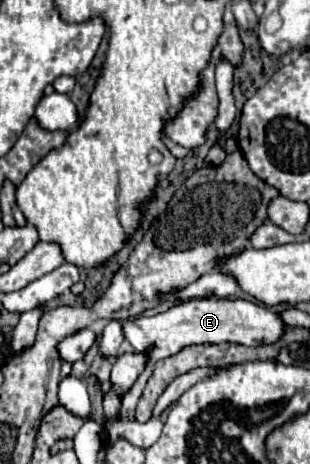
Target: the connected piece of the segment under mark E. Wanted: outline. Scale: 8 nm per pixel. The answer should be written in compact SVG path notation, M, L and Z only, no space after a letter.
M213 296L213 298L185 300L182 304L172 307L171 310L151 316L151 318L129 320L129 322L125 322L123 330L125 330L127 340L133 344L133 348L141 354L147 354L147 366L145 366L143 374L139 376L139 380L133 384L133 388L123 396L121 410L119 410L121 420L127 420L127 418L133 420L137 400L139 400L139 396L145 388L145 380L151 376L151 370L157 360L169 358L193 344L221 344L221 342L235 342L235 344L243 344L243 346L271 344L271 342L279 340L279 334L283 332L283 322L279 322L279 316L262 303Z

